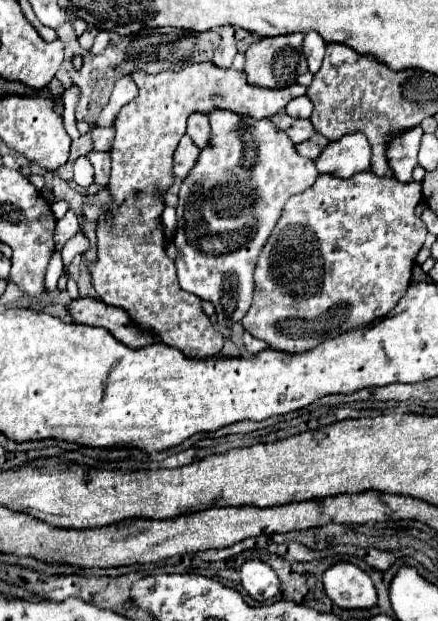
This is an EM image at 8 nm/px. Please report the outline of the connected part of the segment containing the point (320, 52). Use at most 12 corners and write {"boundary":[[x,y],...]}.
{"boundary":[[316,31],[304,37],[308,69],[316,73],[324,59],[326,43]]}

